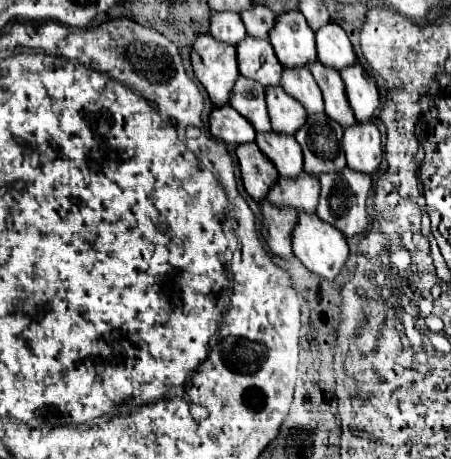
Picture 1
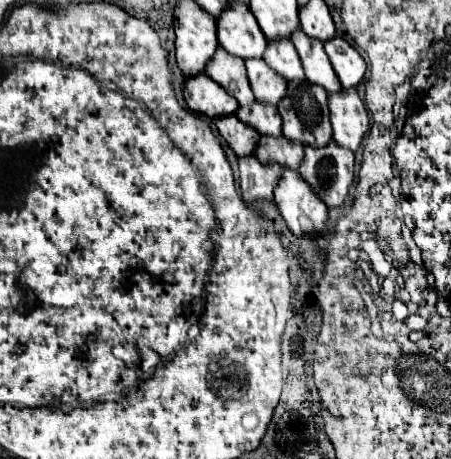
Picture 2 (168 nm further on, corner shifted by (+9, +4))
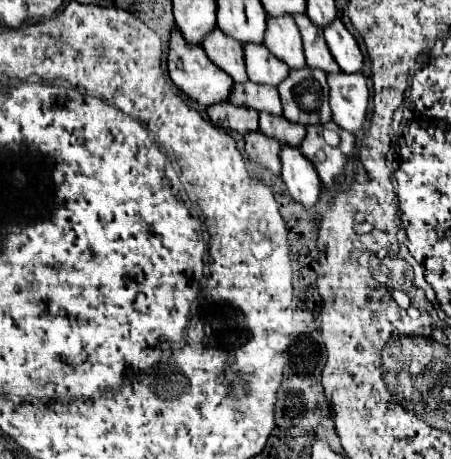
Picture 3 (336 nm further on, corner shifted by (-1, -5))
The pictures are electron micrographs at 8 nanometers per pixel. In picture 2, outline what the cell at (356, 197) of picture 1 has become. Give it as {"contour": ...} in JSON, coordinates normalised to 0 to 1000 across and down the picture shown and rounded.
{"contour":[[[741,305],[718,322],[674,318],[665,379],[727,453],[758,449],[785,392],[785,331],[749,318]]]}

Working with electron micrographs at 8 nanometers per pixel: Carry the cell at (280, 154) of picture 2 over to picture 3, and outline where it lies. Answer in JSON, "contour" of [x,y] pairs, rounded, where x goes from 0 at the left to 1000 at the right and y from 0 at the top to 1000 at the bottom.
{"contour":[[[576,246],[576,290],[616,303],[625,316],[643,316],[643,320],[665,320],[665,312],[674,307],[678,281],[634,264],[630,255],[608,255],[599,246]]]}

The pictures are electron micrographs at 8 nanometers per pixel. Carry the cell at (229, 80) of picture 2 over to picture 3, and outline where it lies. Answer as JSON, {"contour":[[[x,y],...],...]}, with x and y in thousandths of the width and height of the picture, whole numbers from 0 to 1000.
{"contour":[[[479,59],[452,85],[448,102],[452,102],[461,129],[479,146],[501,155],[519,172],[519,181],[545,181],[550,176],[545,137],[541,137],[541,107],[532,94],[523,94],[523,85],[506,85],[506,76],[483,68],[483,59]]]}

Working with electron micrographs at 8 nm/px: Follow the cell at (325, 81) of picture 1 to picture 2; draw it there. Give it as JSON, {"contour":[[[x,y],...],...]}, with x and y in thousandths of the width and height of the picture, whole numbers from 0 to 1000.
{"contour":[[[656,65],[647,74],[647,96],[656,100],[670,144],[674,144],[674,161],[687,179],[710,183],[723,200],[741,200],[754,196],[754,179],[749,166],[741,161],[741,148],[732,144],[732,131],[723,126],[718,113],[718,96],[705,83],[692,83],[683,74],[674,74],[670,65]]]}

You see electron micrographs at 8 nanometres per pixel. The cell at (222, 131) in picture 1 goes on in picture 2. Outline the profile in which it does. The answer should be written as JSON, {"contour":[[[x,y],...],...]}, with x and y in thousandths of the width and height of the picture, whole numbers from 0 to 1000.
{"contour":[[[452,157],[435,166],[408,166],[404,200],[417,235],[448,244],[461,257],[510,253],[519,240],[528,240],[528,222]]]}

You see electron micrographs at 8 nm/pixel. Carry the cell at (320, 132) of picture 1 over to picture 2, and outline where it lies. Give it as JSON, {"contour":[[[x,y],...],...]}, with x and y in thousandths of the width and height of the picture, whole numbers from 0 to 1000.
{"contour":[[[647,174],[639,179],[634,209],[616,222],[616,244],[625,253],[625,292],[643,305],[661,305],[670,314],[687,314],[696,322],[714,322],[736,301],[736,275],[732,275],[732,240],[727,240],[727,200],[692,183],[683,174]]]}

